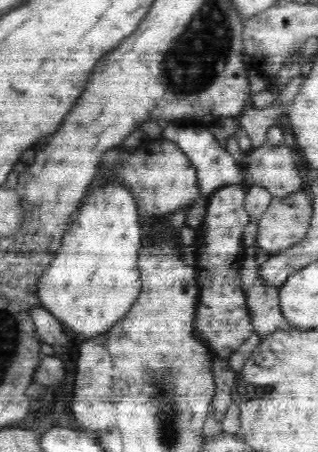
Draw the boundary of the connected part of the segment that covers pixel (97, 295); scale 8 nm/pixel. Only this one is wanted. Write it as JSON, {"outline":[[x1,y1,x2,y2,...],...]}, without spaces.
{"outline":[[112,176,108,180,95,178,91,182,84,201,64,233,56,258,44,270,37,285,37,297,42,309,56,317,74,339,82,336,82,340,86,341,108,332,132,309,133,302,136,302,141,292,137,260,143,244,143,237,140,235,142,225,139,222,133,194,123,186,123,182,117,176]]}

